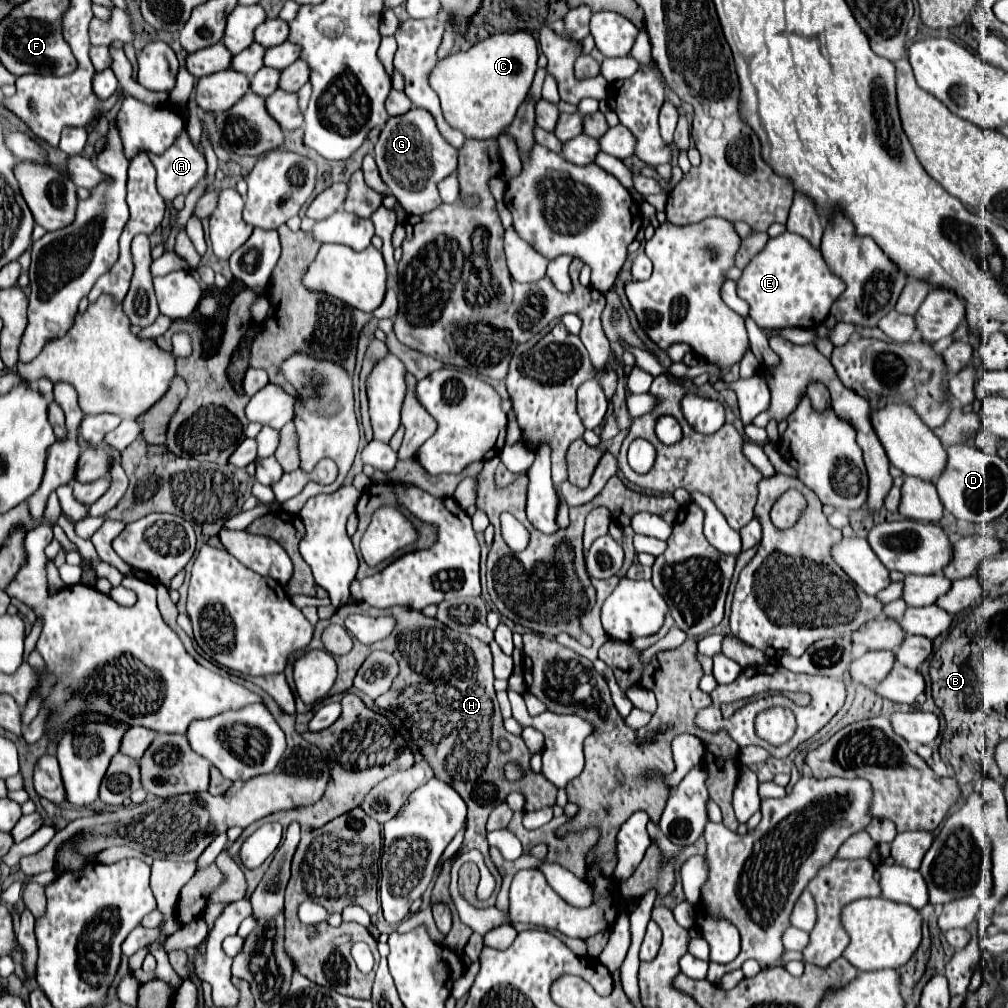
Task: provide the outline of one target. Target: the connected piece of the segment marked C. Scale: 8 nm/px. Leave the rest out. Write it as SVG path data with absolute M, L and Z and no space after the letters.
M515 31L491 35L485 41L473 45L469 51L451 53L439 59L427 79L431 89L441 99L441 111L445 121L453 129L459 129L467 139L495 139L511 125L519 105L525 101L529 93L535 71L537 71L537 41L525 31Z

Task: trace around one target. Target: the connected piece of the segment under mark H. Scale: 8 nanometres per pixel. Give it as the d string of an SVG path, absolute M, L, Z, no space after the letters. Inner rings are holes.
M353 603L345 607L345 615L333 615L329 621L323 621L323 627L315 629L313 649L321 649L321 633L327 625L339 623L343 625L349 613L361 615L389 615L395 619L395 629L383 641L373 645L361 645L353 639L353 649L349 653L365 653L373 649L389 651L399 663L399 677L393 681L391 691L381 695L375 703L381 709L395 713L405 727L409 727L413 741L417 743L423 759L433 767L435 777L443 783L451 785L467 803L467 829L465 839L459 853L469 849L479 849L485 857L489 869L495 869L489 859L487 831L485 823L489 813L505 801L511 791L523 791L527 803L541 809L555 803L555 787L545 781L545 777L535 775L527 769L529 751L525 749L521 739L515 739L505 731L499 703L495 699L493 689L493 657L487 643L481 643L467 633L457 633L443 625L437 619L425 617L421 611L409 607L391 607L391 609L373 609L367 603ZM505 735L511 741L511 751L501 753L497 747L497 739ZM519 763L523 767L523 777L517 781L507 781L505 765Z

